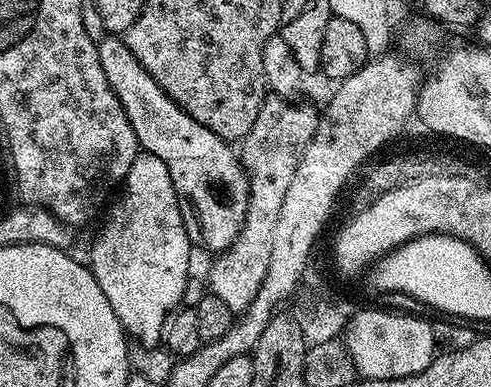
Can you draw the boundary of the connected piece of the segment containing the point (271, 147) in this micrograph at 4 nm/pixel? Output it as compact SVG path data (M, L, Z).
M276 95L266 96L259 107L259 115L255 115L251 131L240 142L241 166L249 177L245 225L235 243L212 258L208 289L212 296L223 299L234 315L244 313L259 295L259 287L263 287L267 263L271 259L271 235L275 231L275 219L279 219L279 207L283 207L283 195L287 195L291 175L295 175L295 167L299 167L299 159L317 130L319 109L313 105L316 104L294 103Z

